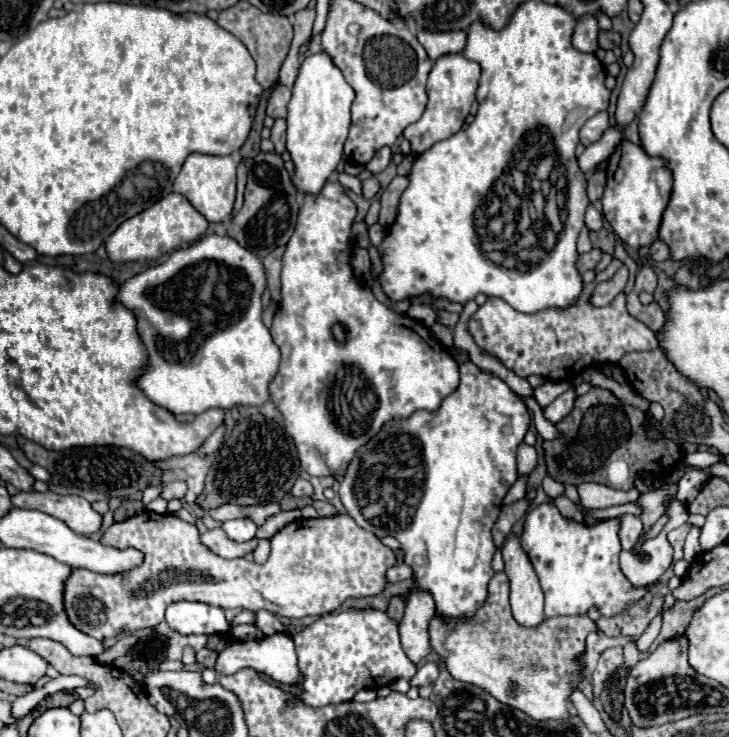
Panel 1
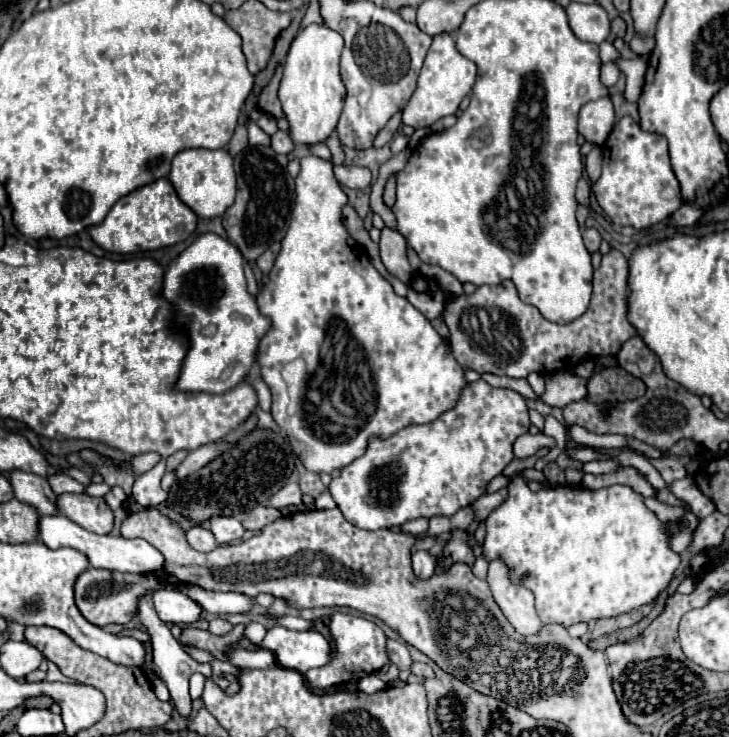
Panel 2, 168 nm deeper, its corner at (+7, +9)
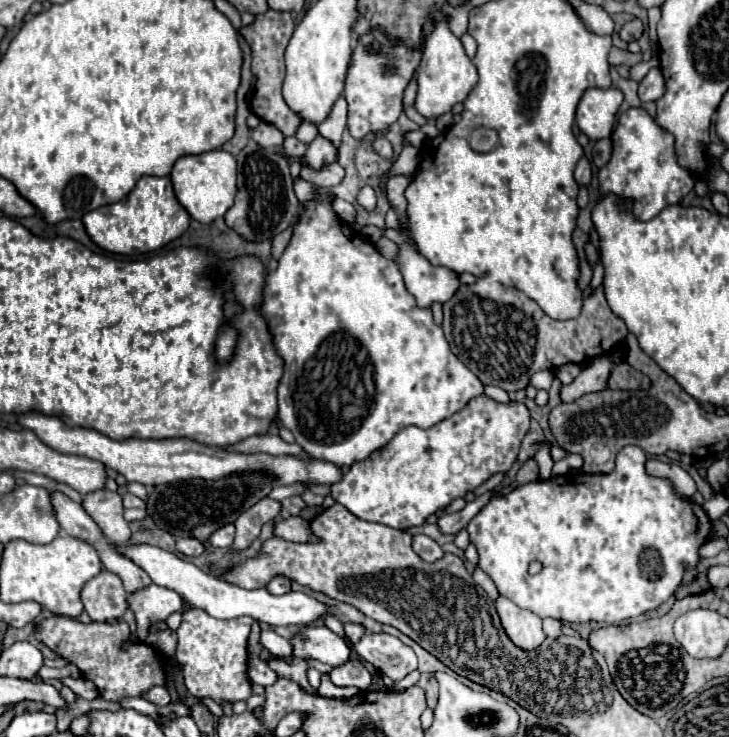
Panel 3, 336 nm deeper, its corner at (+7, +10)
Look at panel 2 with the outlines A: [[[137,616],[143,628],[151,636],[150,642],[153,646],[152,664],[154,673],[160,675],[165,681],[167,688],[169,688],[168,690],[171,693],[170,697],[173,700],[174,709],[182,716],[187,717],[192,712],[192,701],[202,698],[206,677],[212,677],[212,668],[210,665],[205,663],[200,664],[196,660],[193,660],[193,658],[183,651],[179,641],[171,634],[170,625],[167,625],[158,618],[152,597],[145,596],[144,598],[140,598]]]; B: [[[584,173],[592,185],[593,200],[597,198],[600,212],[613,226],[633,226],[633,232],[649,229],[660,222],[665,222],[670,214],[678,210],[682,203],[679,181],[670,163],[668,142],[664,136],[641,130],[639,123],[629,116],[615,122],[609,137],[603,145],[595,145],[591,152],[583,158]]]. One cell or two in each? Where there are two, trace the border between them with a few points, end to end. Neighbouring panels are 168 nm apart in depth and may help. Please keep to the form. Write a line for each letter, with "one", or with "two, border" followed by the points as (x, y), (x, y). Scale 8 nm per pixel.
A: two, border (205, 677), (199, 671), (195, 671), (189, 677), (189, 695), (192, 700)
B: two, border (600, 145), (601, 172), (600, 176), (591, 184)

